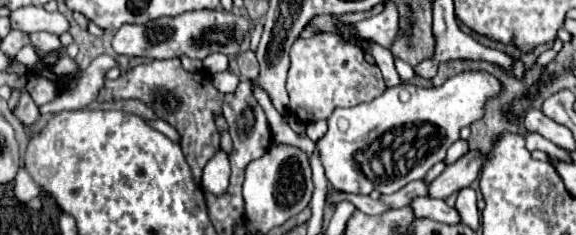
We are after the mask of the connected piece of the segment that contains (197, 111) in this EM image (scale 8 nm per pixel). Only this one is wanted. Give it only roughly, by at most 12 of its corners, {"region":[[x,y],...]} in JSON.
{"region":[[179,58],[107,80],[99,102],[143,100],[181,134],[201,180],[223,94]]}

